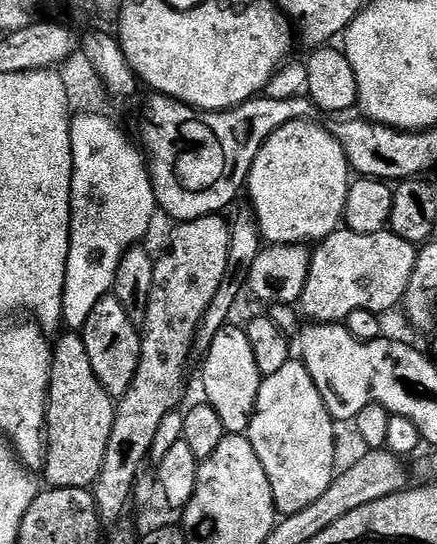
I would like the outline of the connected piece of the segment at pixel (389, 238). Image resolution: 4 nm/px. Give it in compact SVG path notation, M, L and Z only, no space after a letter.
M342 226L332 235L325 236L315 248L310 258L307 284L300 301L300 308L307 316L307 321L316 324L336 324L344 322L348 314L352 314L352 310L386 314L389 308L394 308L397 304L399 307L405 301L408 282L418 261L418 252L415 245L400 238L395 232L387 230L376 234L356 234L350 228Z

